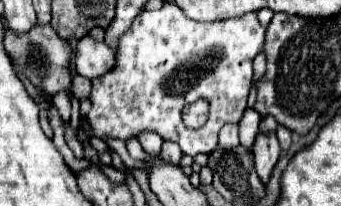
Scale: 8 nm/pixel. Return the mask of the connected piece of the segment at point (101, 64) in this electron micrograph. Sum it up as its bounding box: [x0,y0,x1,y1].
[76,37,116,79]

